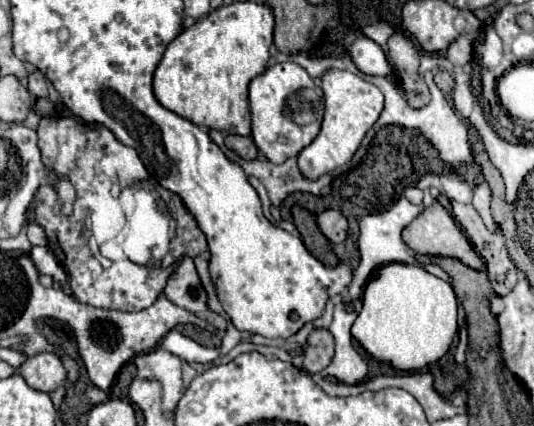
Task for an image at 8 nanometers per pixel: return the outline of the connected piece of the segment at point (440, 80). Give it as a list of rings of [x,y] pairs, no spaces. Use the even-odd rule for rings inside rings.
[[[437,72],[435,74],[435,84],[439,86],[439,90],[443,92],[443,96],[447,100],[451,100],[451,94],[453,94],[453,76],[449,72]]]

